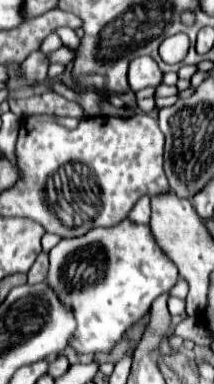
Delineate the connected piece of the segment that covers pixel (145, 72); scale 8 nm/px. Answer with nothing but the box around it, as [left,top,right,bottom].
[129,56,163,92]

